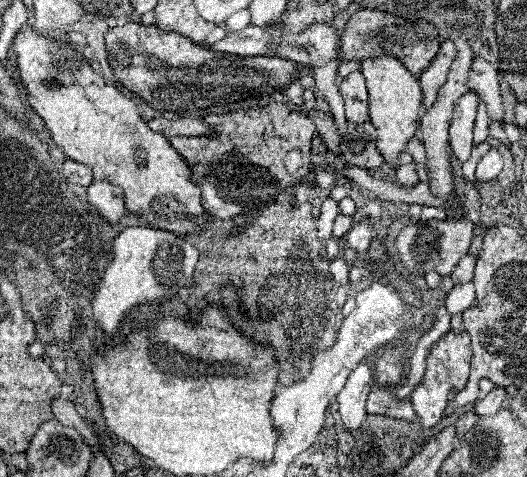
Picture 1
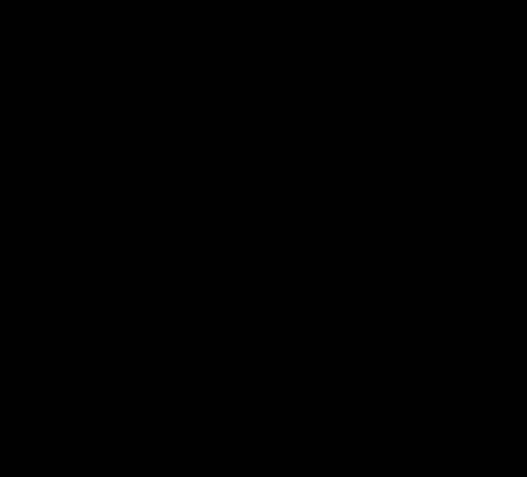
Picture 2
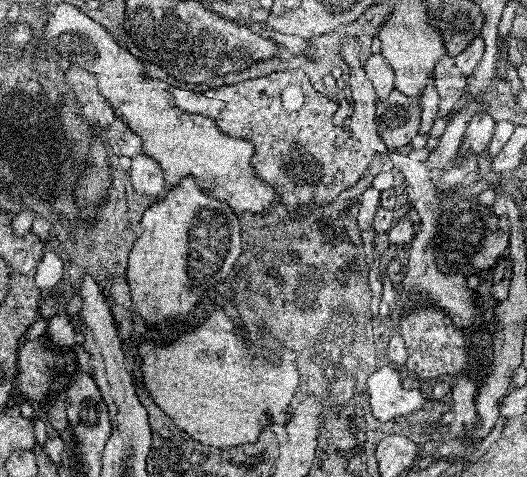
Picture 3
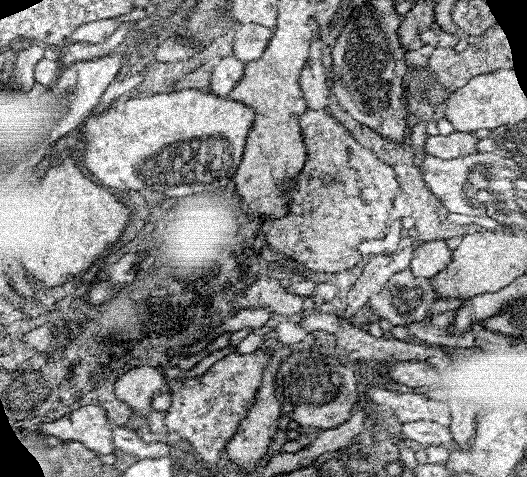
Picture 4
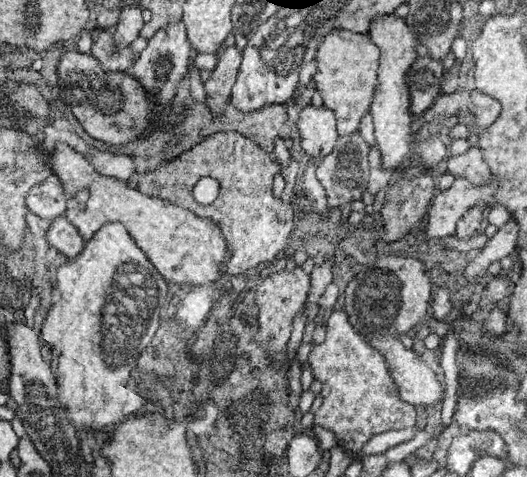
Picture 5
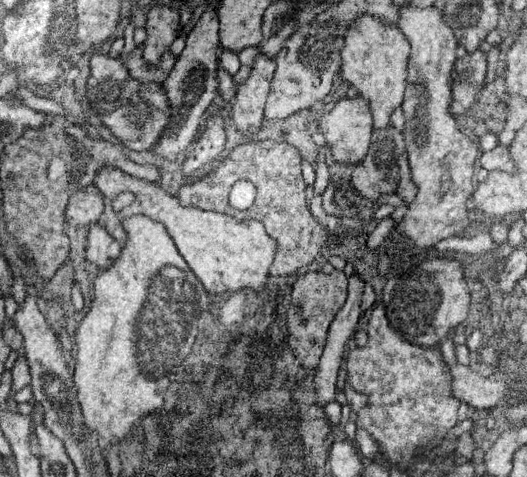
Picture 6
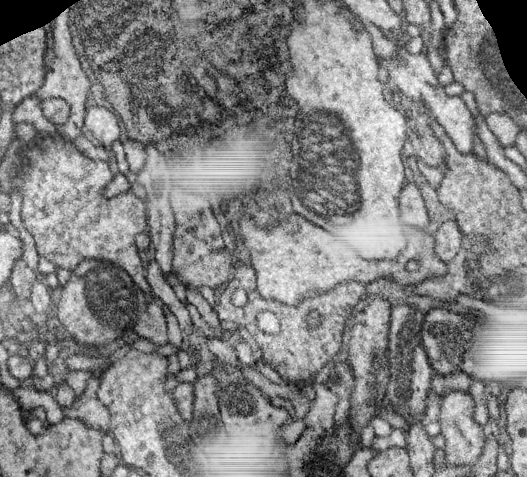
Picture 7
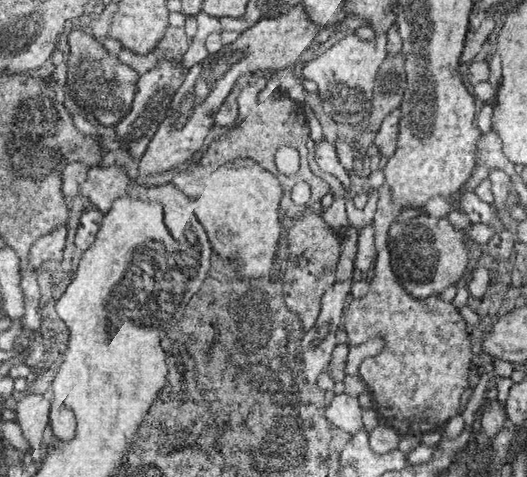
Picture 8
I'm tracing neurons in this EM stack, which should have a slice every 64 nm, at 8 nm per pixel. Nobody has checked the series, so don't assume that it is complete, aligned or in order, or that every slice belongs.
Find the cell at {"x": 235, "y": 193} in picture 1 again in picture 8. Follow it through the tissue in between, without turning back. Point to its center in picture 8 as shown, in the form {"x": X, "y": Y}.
{"x": 264, "y": 124}

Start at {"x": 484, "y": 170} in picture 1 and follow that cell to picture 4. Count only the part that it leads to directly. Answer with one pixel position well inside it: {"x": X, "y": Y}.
{"x": 408, "y": 408}

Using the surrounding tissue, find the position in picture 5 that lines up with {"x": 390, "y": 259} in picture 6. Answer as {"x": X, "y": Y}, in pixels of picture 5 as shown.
{"x": 351, "y": 259}

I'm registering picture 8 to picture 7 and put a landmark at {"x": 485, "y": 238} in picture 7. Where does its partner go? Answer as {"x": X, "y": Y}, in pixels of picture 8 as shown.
{"x": 37, "y": 167}

